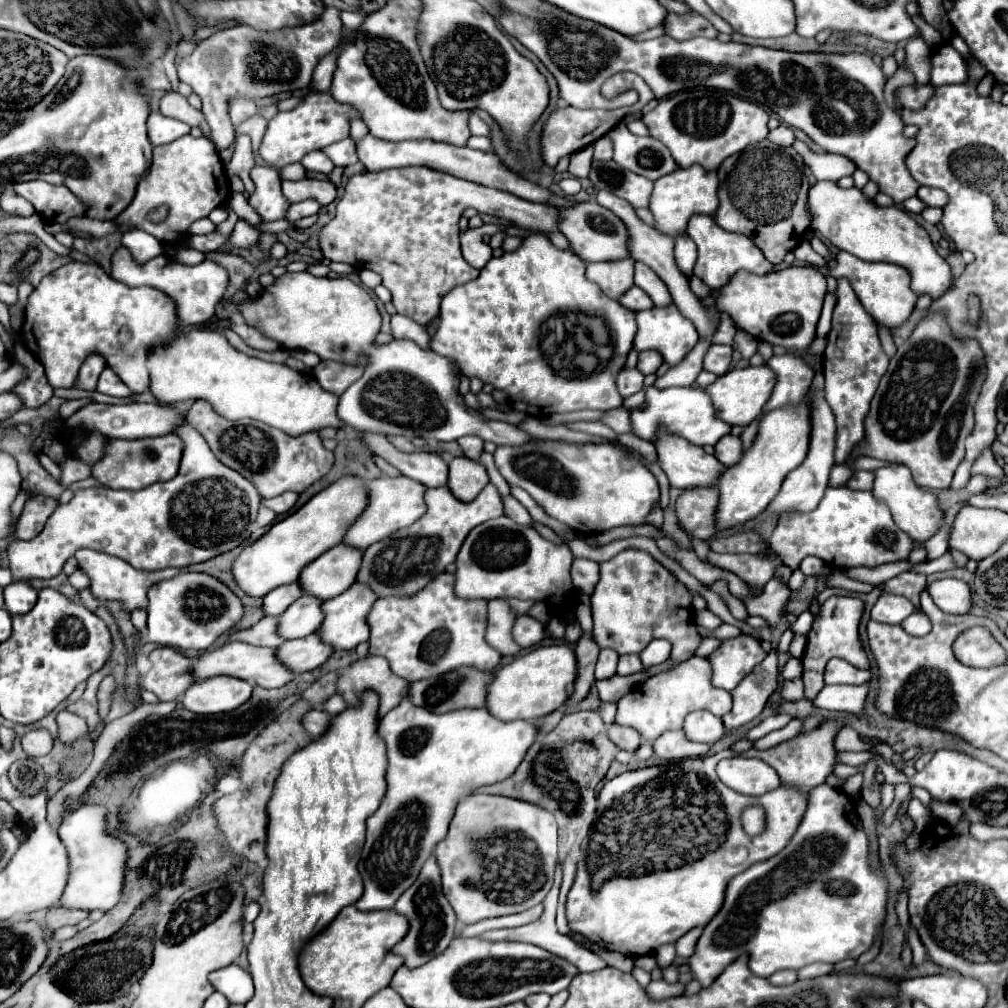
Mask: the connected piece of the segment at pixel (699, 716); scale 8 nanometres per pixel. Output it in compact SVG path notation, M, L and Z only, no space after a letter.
M692 711L684 721L684 731L690 741L714 743L724 735L724 723L710 711Z

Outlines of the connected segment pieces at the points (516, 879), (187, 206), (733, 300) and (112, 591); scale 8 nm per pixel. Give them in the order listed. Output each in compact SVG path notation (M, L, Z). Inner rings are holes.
M486 793L464 797L456 807L454 819L450 821L448 835L434 849L442 869L442 891L450 901L458 923L470 925L490 917L522 913L542 903L552 887L554 865L558 859L556 829L558 827L552 813L544 811L544 807L536 807L536 803Z
M190 133L168 143L168 145L160 145L154 147L154 161L150 165L150 171L146 177L140 179L136 195L132 199L132 203L122 211L122 215L118 215L114 219L114 223L118 227L126 225L132 229L142 229L148 231L150 235L154 235L156 239L160 239L162 243L180 243L184 239L190 225L196 219L208 217L208 213L222 205L228 197L228 179L224 173L224 165L220 161L220 155L216 153L212 141L208 137L192 137ZM158 205L168 205L170 207L170 215L166 217L164 223L160 225L150 225L150 221L146 221L146 215L152 207Z
M790 265L768 275L738 271L724 287L712 293L716 309L730 315L736 329L760 337L762 341L768 341L772 345L788 347L794 355L802 355L802 351L816 337L816 323L822 311L824 295L826 279L812 265Z
M80 549L80 551L76 551L74 557L78 561L78 569L82 569L90 579L92 595L102 601L118 601L122 605L122 609L128 613L132 613L136 609L146 609L148 607L148 603L146 603L148 589L152 585L156 585L164 579L172 579L180 573L180 569L176 569L176 567L168 567L162 571L138 571L132 565L128 565L126 561L122 561L114 555L108 555L108 553L94 551L94 549Z

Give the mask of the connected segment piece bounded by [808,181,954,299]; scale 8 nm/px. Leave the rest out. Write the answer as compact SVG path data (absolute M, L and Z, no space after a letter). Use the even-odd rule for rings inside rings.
M818 181L808 193L812 229L818 229L842 251L848 251L864 261L894 263L910 271L910 287L916 295L930 295L938 299L954 287L952 267L936 253L928 233L908 217L900 207L878 207L866 199L856 187L840 189L832 181Z

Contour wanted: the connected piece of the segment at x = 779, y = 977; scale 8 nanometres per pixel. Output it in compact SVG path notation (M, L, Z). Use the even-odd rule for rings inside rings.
M786 969L786 971L778 971L774 973L768 981L772 981L774 985L790 985L798 979L798 971L792 971L792 969Z

